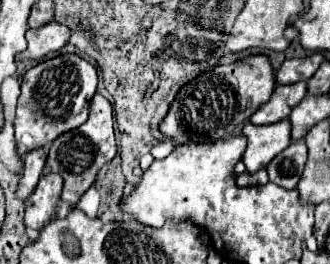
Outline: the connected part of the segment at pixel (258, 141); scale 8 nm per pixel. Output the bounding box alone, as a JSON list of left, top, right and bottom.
[242,120,292,174]

